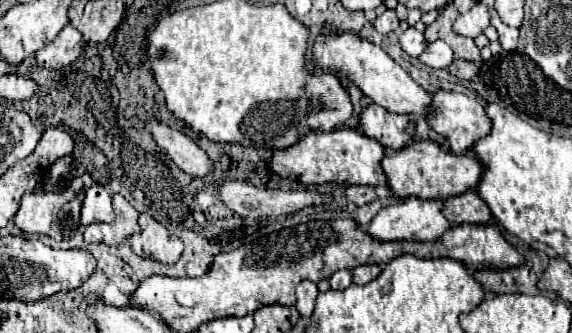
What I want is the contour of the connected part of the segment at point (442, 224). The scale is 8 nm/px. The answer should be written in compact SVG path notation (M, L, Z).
M408 197L396 205L380 209L380 213L372 219L368 225L368 233L380 241L438 241L452 225L442 213L444 201L440 199L420 199L420 197Z

